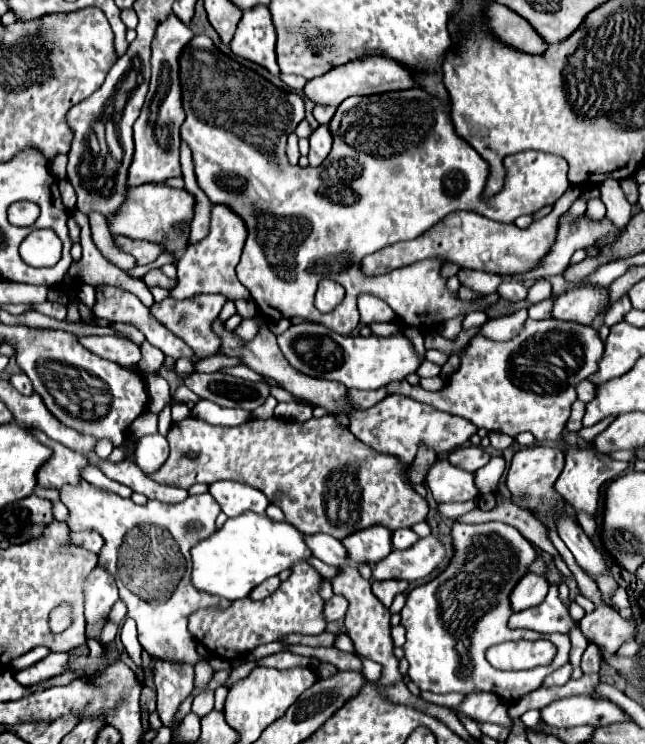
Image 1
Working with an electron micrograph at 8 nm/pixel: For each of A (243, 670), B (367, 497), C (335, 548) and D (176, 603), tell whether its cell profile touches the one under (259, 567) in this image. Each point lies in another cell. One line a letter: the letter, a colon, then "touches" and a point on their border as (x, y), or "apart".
A: apart
B: touches (294, 526)
C: touches (307, 545)
D: touches (191, 572)

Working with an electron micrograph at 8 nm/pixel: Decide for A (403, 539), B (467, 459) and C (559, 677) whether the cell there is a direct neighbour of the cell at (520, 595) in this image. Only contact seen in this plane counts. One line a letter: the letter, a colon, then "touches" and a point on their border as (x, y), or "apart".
A: apart
B: apart
C: apart

